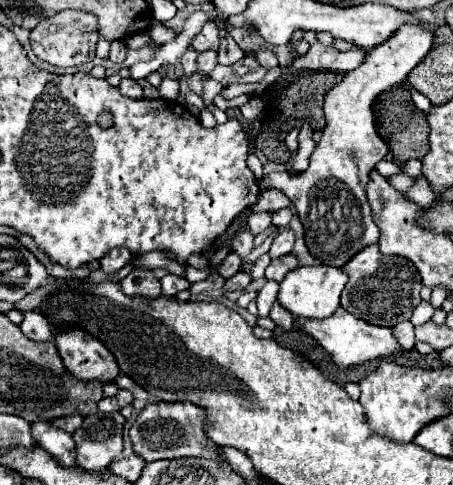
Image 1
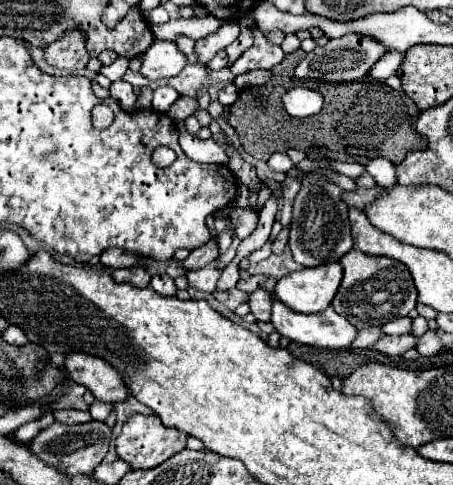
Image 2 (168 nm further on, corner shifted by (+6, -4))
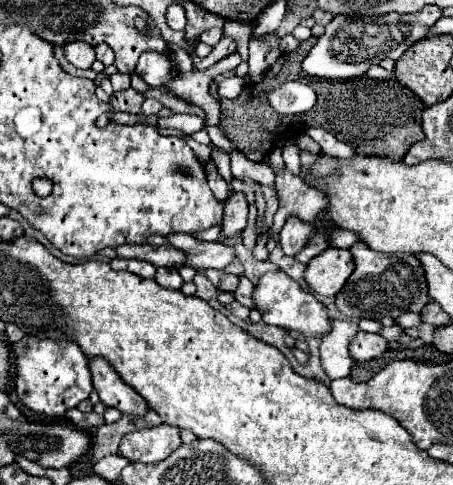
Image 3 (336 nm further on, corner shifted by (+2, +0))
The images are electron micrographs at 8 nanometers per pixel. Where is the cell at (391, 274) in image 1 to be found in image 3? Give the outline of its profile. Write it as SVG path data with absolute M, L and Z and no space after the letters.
M356 242L350 248L356 270L336 294L336 308L348 318L398 318L404 312L420 312L430 302L424 268L416 256L408 254L382 254L370 250L366 244Z

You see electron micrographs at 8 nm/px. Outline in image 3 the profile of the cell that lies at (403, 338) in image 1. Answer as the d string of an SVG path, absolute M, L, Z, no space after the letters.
M334 318L330 322L330 332L326 336L322 336L320 362L330 380L346 378L350 374L354 364L350 364L348 342L354 338L356 332L358 332L356 322Z

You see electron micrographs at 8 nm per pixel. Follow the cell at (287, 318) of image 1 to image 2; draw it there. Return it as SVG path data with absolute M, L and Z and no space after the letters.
M262 288L252 292L248 304L250 304L250 310L256 316L256 320L270 322L270 306L272 306L272 294L270 292L266 292Z

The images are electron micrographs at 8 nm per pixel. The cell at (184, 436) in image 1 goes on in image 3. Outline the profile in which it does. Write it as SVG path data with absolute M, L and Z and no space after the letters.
M166 424L156 428L134 430L122 438L120 454L126 456L130 462L160 462L182 444L178 432L180 428Z

